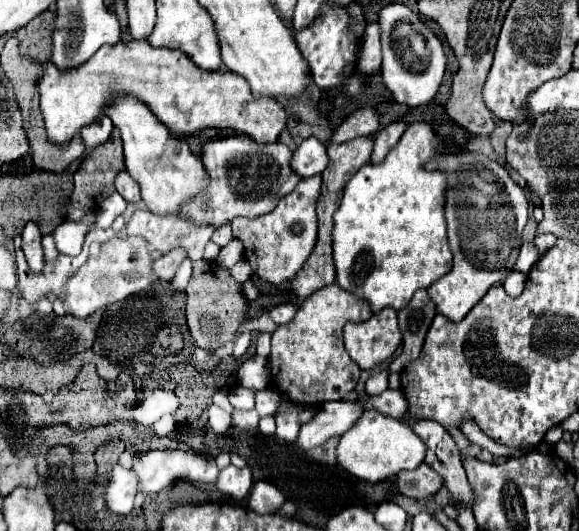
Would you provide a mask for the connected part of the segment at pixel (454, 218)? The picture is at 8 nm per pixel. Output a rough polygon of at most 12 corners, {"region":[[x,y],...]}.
{"region":[[478,151],[446,175],[452,271],[428,287],[460,321],[514,265],[528,199]]}

